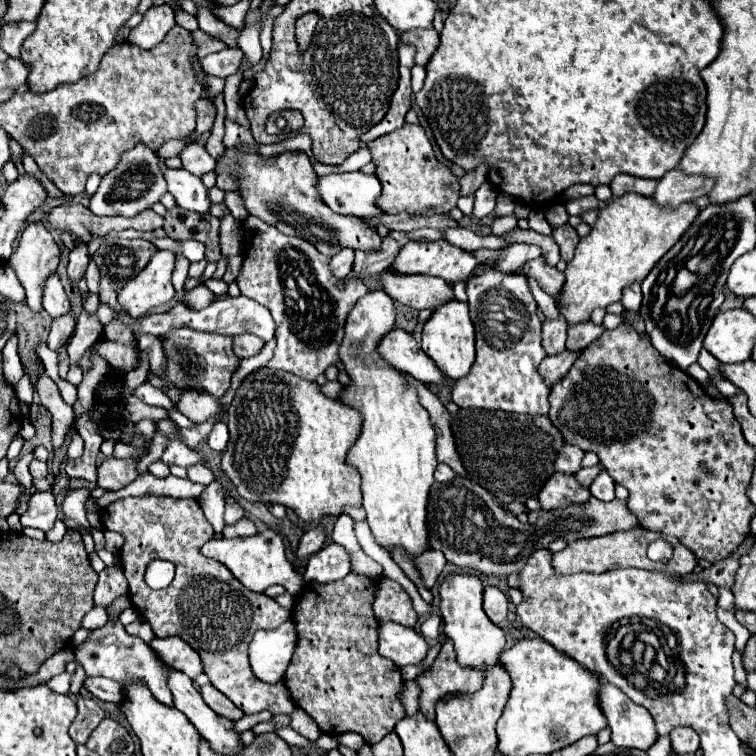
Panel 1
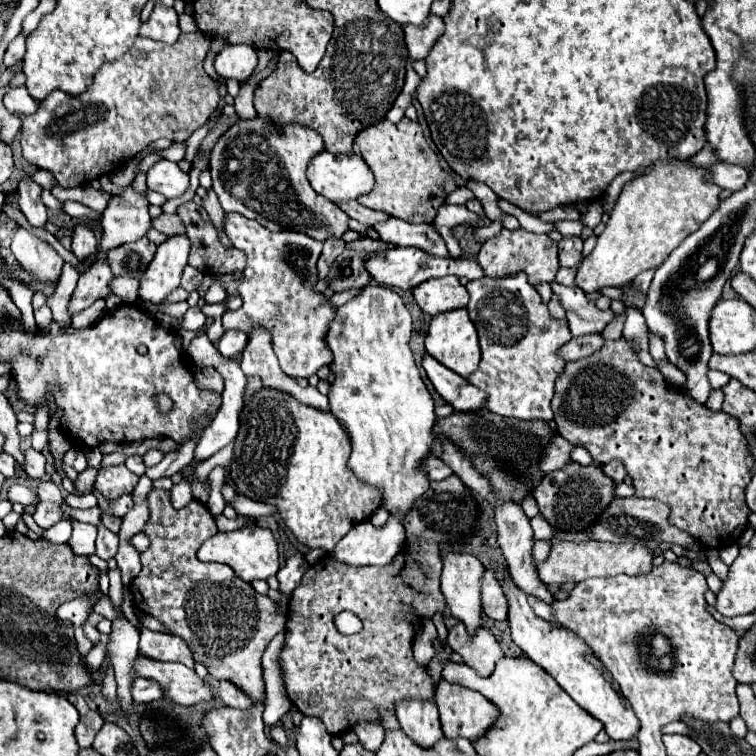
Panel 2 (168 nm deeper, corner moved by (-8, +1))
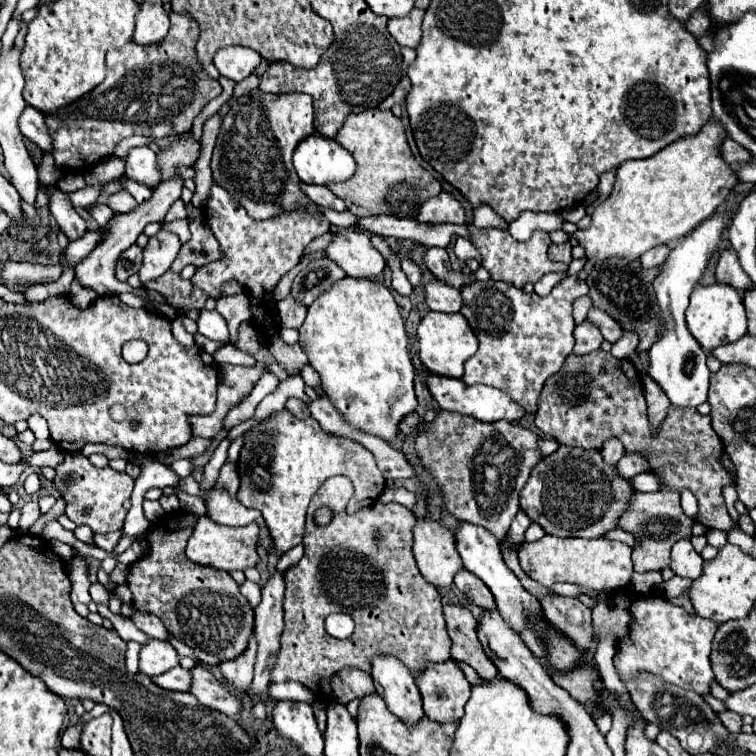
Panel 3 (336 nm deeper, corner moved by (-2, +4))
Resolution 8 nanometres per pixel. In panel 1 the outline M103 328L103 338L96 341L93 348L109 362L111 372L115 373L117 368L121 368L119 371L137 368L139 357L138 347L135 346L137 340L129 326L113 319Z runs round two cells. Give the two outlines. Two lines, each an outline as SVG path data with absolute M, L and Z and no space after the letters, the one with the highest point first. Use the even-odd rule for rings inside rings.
M112 320L108 325L106 325L102 333L105 340L111 341L113 343L124 344L124 346L135 346L136 336L129 326L123 324L122 322L117 322L117 320Z
M102 338L94 343L93 348L109 362L113 373L117 368L121 368L119 371L130 371L138 367L139 351L136 346L124 346Z

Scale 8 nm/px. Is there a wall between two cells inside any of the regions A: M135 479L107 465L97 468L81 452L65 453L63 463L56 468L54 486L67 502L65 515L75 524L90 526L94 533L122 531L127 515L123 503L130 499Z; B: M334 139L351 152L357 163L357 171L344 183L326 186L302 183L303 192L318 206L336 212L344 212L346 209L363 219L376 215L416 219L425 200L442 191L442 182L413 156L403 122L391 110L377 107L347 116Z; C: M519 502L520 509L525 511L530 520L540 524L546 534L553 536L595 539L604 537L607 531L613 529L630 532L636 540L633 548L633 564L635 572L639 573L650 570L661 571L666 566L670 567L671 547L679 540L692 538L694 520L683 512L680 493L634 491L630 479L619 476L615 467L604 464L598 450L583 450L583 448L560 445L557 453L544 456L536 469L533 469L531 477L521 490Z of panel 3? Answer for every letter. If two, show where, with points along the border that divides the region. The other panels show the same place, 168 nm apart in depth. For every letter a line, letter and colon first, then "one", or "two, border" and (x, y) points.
A: one
B: two, border (328, 185), (344, 202), (346, 208)
C: two, border (634, 491), (629, 496), (625, 508), (615, 524), (616, 528)

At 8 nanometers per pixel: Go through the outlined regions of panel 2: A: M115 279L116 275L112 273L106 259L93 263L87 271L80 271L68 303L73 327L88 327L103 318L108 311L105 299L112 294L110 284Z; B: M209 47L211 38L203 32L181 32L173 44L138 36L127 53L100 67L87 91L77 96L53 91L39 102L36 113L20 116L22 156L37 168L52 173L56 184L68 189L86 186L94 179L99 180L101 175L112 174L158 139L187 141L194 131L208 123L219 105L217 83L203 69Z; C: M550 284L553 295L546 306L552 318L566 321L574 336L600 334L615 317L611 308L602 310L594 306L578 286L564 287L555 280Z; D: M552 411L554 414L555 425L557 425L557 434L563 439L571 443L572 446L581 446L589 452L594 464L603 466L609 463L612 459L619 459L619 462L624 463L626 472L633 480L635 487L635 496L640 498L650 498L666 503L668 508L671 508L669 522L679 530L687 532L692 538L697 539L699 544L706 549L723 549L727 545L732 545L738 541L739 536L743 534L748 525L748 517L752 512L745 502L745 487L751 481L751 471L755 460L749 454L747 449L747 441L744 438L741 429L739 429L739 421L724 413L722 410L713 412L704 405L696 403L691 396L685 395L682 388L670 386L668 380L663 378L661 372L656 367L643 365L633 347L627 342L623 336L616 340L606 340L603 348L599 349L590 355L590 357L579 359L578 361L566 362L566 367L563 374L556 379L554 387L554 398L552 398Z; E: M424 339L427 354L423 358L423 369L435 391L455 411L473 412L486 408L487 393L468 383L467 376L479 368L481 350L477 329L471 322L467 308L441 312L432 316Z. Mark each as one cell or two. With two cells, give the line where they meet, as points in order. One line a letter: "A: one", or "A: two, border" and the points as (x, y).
A: two, border (104, 299), (98, 298), (89, 306), (78, 310), (71, 316)
B: one
C: two, border (553, 293), (558, 297), (566, 320)
D: one
E: two, border (427, 354), (430, 354), (436, 360), (465, 378)

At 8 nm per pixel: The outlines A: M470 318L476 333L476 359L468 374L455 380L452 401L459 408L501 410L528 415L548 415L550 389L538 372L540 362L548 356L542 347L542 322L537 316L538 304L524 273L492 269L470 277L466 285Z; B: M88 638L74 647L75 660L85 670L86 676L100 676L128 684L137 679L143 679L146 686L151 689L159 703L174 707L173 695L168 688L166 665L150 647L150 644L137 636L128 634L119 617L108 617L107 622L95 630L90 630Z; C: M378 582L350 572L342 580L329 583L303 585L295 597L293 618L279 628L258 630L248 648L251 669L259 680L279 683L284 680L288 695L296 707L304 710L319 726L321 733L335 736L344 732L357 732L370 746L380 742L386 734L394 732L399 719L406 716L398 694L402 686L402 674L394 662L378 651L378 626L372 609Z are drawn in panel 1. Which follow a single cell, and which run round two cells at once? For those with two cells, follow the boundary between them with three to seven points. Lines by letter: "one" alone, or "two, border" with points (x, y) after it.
A: one
B: one
C: two, border (294, 618), (297, 638), (294, 651), (283, 673), (284, 679)

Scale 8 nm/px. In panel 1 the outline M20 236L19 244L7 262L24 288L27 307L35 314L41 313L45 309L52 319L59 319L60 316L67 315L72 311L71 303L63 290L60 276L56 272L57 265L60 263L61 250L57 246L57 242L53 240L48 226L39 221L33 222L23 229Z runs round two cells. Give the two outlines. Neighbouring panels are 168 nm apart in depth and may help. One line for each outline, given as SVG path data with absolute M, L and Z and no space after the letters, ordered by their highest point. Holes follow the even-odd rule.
M33 222L29 224L21 232L21 239L15 251L11 253L11 257L8 258L10 269L15 272L17 278L24 288L26 295L27 307L30 308L31 312L37 314L41 313L43 309L43 294L44 285L47 279L52 274L57 273L57 265L59 265L59 254L61 250L57 246L57 242L53 240L51 232L49 232L48 226L41 222Z
M57 273L52 274L45 282L42 300L43 309L52 319L59 319L60 316L65 316L72 311L70 300L63 289L63 284Z

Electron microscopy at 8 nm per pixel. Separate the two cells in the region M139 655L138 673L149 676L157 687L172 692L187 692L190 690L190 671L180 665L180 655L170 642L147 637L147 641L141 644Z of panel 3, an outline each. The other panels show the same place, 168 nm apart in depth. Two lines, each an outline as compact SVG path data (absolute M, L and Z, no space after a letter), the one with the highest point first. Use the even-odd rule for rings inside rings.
M147 637L147 641L140 646L141 651L139 655L138 673L145 674L149 677L157 676L168 672L168 670L172 670L172 668L180 666L180 655L170 642Z
M181 665L164 674L150 676L150 679L165 691L187 692L190 690L190 671L182 668Z

